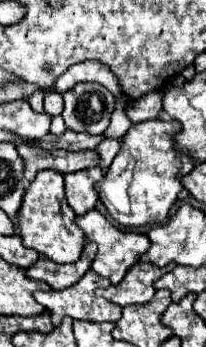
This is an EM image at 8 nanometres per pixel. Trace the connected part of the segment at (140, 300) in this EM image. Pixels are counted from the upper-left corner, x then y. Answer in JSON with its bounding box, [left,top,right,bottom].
[97,262,165,308]

